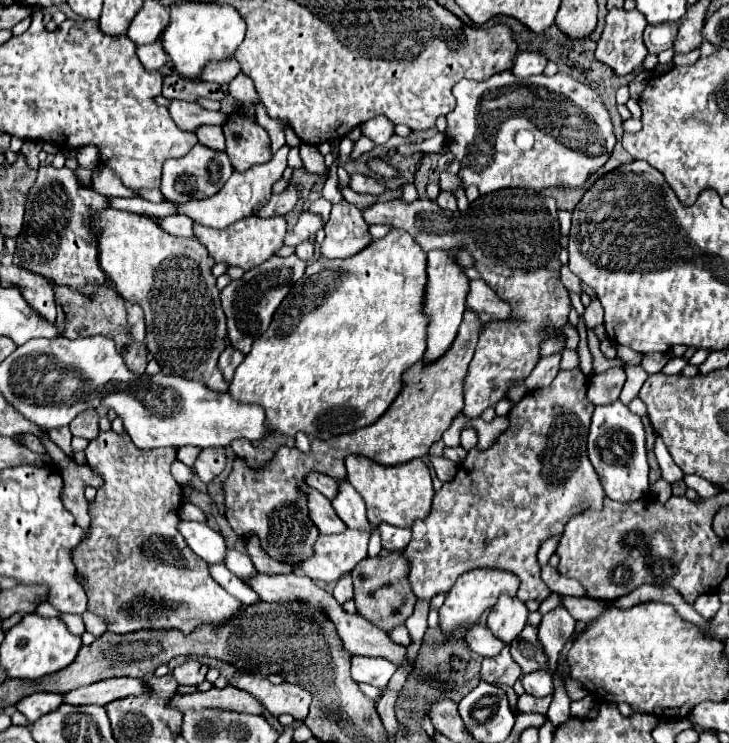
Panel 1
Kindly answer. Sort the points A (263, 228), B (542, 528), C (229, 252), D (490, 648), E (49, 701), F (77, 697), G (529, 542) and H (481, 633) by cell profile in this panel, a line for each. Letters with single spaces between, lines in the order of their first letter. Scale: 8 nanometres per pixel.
A C
B G
D H
E
F

